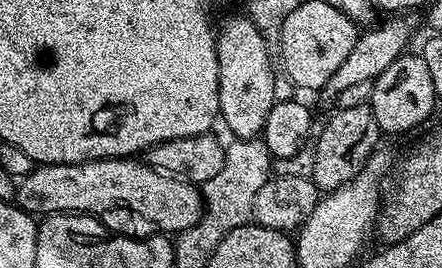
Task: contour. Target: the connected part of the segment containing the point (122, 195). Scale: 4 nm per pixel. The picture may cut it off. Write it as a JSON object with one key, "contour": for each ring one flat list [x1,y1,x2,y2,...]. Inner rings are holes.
{"contour":[[124,157,81,161,75,165,38,165,17,182,16,204,31,215,102,215,105,209,131,209,166,235,179,235,193,227,204,210,203,194,195,182,183,181,181,177,162,173,141,160]]}

